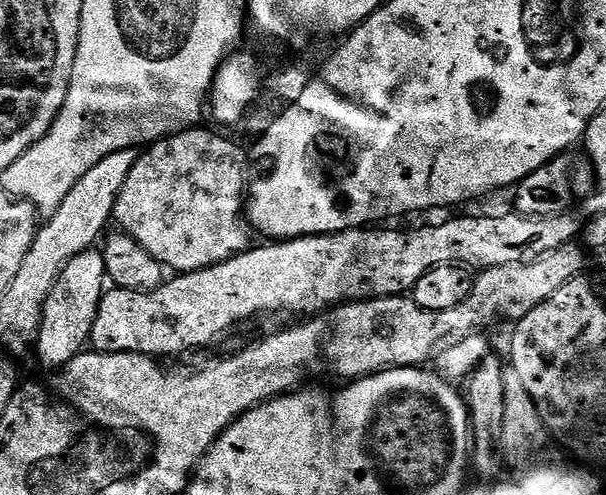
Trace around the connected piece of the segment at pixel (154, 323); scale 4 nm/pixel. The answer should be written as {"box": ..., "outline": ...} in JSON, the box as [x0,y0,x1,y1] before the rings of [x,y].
{"box":[90,211,585,359],"outline":[[[530,211],[514,212],[515,213],[467,213],[464,217],[447,217],[444,221],[437,222],[436,225],[415,225],[412,229],[356,227],[329,233],[309,233],[301,237],[275,239],[267,243],[271,245],[257,246],[258,244],[256,244],[254,247],[248,247],[245,252],[236,253],[235,256],[225,259],[216,265],[209,265],[204,269],[197,269],[192,273],[180,273],[172,276],[172,281],[171,278],[164,280],[163,284],[158,285],[155,289],[121,289],[118,287],[111,287],[104,292],[103,298],[101,299],[101,307],[97,311],[97,323],[93,323],[90,344],[99,351],[145,353],[148,357],[164,359],[163,357],[171,357],[174,353],[183,353],[186,349],[195,349],[198,345],[207,344],[209,341],[213,340],[214,337],[221,336],[230,325],[235,325],[238,321],[243,321],[246,317],[253,316],[254,313],[303,313],[299,315],[318,315],[336,305],[342,305],[349,301],[366,301],[372,297],[397,297],[400,295],[407,295],[414,290],[417,279],[421,279],[421,275],[425,275],[425,271],[429,271],[437,265],[462,262],[462,264],[468,267],[474,267],[476,270],[482,271],[493,265],[500,265],[503,262],[518,260],[527,254],[536,257],[545,251],[557,248],[558,245],[574,242],[585,228],[585,217],[582,217],[579,213],[567,213],[571,211],[544,211],[541,213],[533,213]]]}

